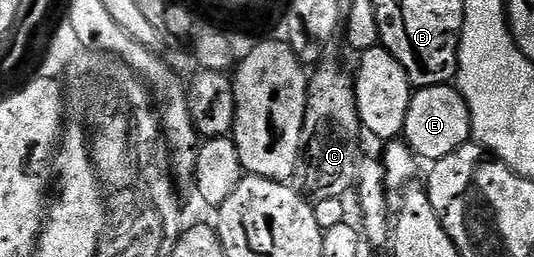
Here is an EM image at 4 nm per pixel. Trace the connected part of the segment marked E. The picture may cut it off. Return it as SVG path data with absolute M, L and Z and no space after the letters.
M455 85L422 86L415 91L408 109L403 137L419 159L429 158L435 164L469 145L473 137L473 114L468 99Z

